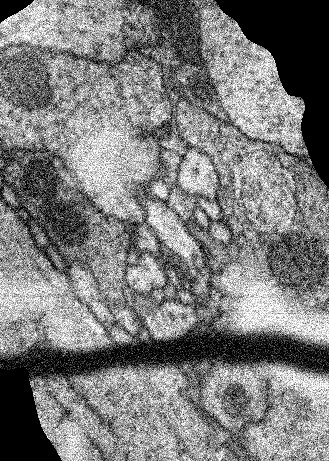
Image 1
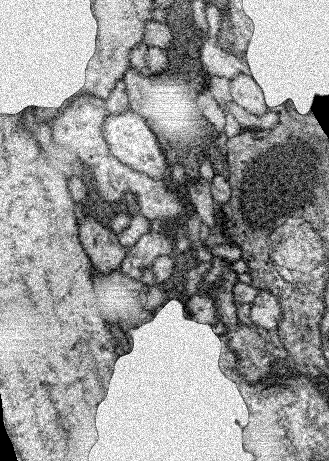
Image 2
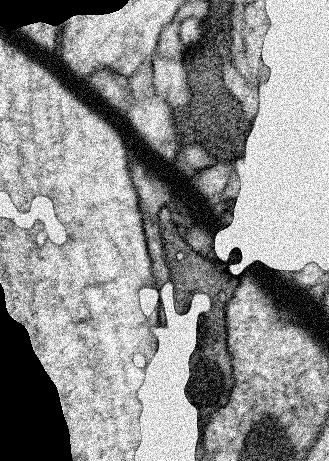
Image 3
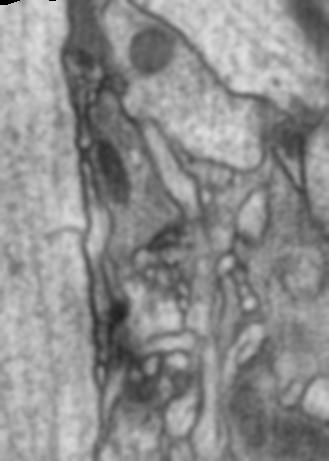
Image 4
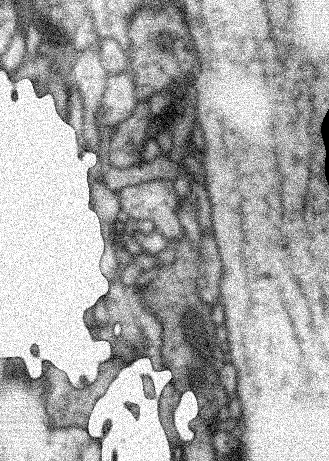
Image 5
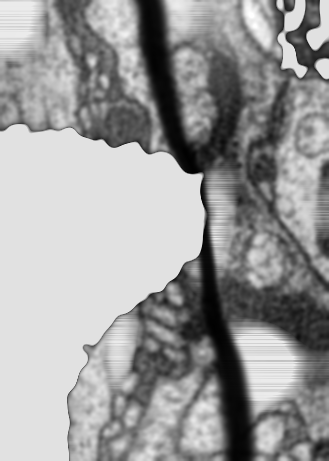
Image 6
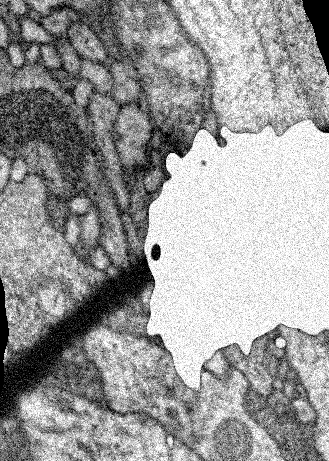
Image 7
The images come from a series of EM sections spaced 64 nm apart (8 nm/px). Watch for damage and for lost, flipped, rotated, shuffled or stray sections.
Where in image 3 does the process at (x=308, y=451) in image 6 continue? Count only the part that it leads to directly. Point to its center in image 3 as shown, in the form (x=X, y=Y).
(x=260, y=30)

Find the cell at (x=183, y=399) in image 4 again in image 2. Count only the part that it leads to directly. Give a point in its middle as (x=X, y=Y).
(x=131, y=139)

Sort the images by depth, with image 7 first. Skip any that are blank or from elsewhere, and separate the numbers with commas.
7, 4, 5, 1, 3, 2, 6

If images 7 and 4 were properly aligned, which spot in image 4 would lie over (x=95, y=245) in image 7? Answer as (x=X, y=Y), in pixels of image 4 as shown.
(x=249, y=316)

